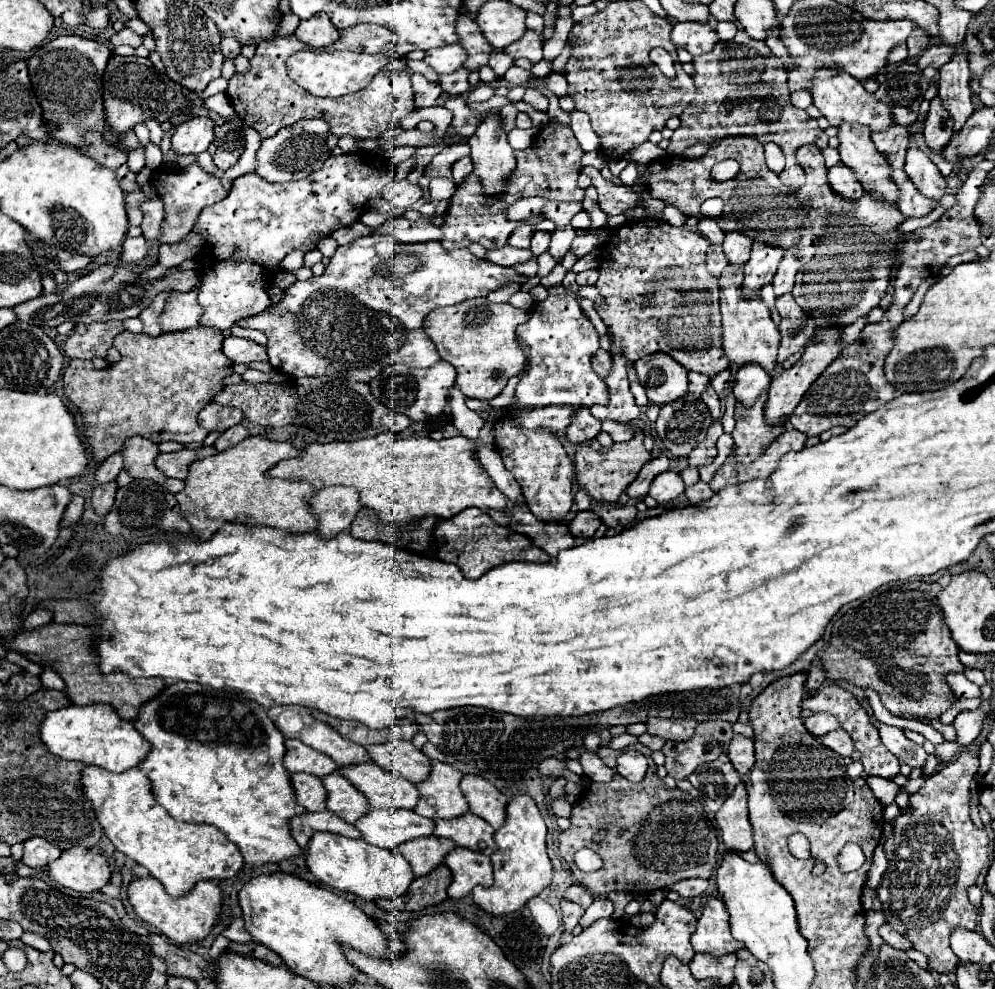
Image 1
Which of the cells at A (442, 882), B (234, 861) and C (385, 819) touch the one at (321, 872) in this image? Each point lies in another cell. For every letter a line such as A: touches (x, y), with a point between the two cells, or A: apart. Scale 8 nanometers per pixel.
A: touches (408, 887)
B: apart
C: touches (378, 845)

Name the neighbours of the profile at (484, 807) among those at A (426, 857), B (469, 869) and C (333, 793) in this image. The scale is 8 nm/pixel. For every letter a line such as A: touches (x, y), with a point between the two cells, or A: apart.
A: apart
B: apart
C: apart

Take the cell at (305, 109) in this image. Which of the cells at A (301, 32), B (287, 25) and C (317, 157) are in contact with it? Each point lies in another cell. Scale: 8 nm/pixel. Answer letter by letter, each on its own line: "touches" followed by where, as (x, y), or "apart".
A: touches (300, 40)
B: touches (284, 35)
C: touches (305, 119)

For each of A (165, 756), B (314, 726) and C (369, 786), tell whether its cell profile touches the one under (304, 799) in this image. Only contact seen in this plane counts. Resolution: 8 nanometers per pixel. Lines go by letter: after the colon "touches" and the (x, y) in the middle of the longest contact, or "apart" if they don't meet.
A: touches (294, 794)
B: apart
C: apart

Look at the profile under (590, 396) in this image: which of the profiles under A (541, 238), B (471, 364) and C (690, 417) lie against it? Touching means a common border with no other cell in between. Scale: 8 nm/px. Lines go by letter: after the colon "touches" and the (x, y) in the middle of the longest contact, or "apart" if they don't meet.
A: apart
B: touches (521, 324)
C: apart

